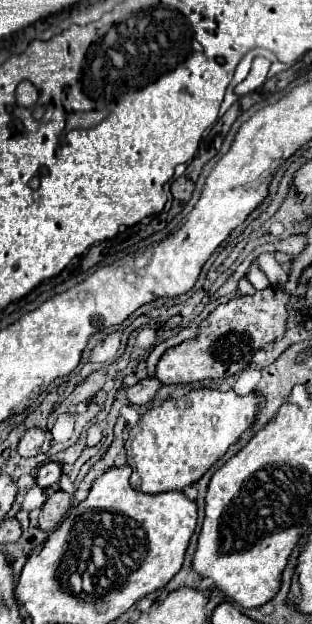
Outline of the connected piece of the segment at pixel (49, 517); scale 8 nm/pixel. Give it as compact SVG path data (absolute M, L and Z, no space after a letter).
M56 491L50 493L50 497L46 499L42 511L40 511L40 519L38 519L38 527L42 531L54 531L58 527L58 523L62 521L64 513L70 509L72 505L72 497L64 491Z

